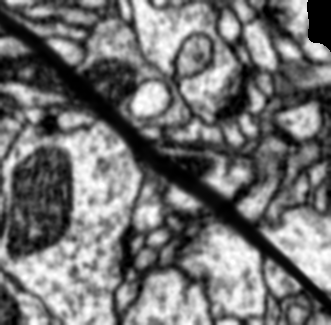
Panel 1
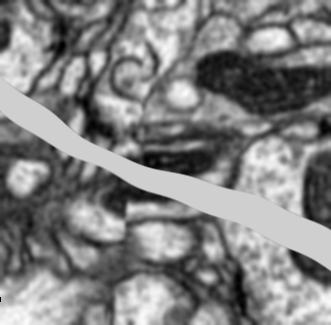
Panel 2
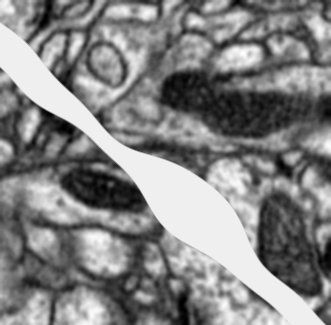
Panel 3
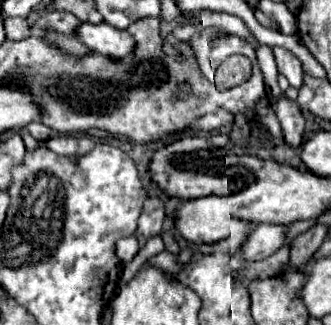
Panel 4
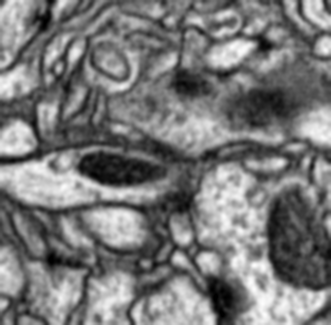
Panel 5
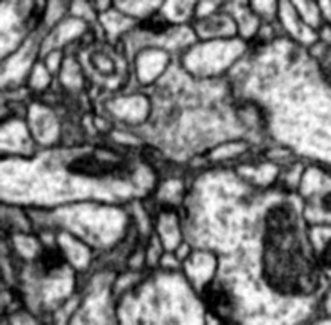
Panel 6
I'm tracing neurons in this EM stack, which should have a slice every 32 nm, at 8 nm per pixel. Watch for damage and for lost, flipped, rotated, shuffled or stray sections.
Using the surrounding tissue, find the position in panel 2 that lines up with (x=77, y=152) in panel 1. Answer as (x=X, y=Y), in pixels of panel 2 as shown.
(x=298, y=158)

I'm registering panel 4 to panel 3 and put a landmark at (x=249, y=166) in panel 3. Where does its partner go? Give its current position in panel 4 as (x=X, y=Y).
(x=84, y=149)

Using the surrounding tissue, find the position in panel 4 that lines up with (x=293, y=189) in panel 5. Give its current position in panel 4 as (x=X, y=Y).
(x=42, y=172)

